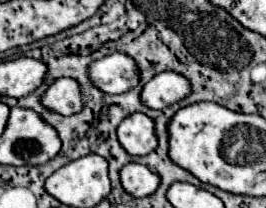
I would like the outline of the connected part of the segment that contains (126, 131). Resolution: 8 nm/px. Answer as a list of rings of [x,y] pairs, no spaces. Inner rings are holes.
[[[133,113],[121,121],[121,125],[117,127],[117,139],[121,147],[133,157],[147,155],[157,145],[153,133],[153,121],[143,113]]]

